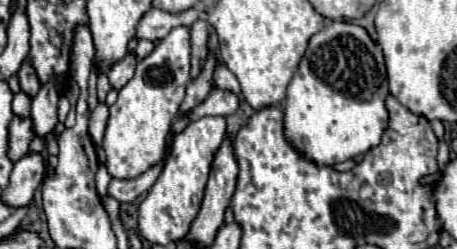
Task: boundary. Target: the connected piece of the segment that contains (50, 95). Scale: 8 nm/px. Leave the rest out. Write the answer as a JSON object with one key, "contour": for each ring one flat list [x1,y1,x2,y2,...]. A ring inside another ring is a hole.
{"contour":[[44,84,40,92,32,98,32,130,38,138,46,138,54,126,56,126,56,104,58,104,58,94,52,84]]}

